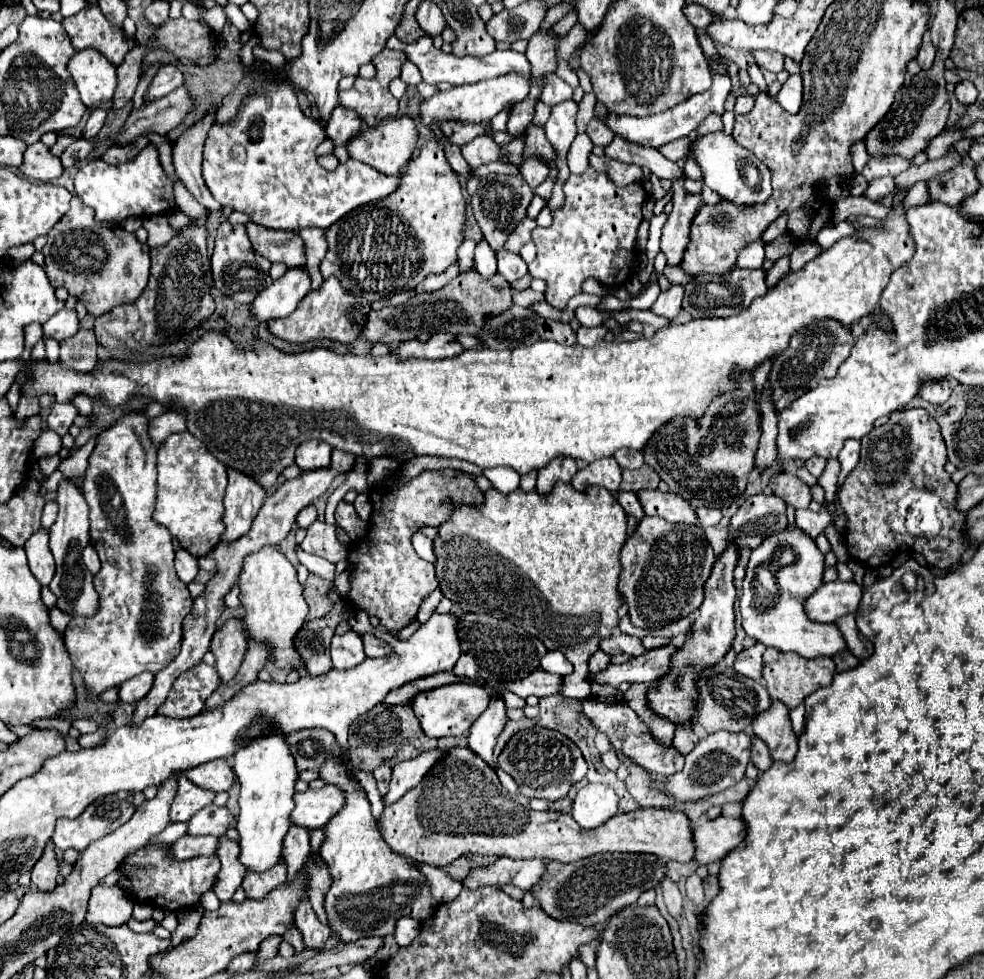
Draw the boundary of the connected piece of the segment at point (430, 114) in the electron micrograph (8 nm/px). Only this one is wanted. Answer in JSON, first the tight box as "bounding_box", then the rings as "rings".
{"bounding_box":[420,74,530,126],"rings":[[[506,74],[502,78],[492,78],[486,82],[456,86],[456,88],[450,88],[448,92],[436,92],[432,98],[422,102],[420,114],[422,114],[424,124],[428,124],[428,126],[432,126],[434,120],[438,120],[438,122],[462,120],[462,122],[480,124],[484,120],[494,118],[504,108],[510,108],[510,106],[522,102],[528,96],[528,90],[530,90],[530,86],[528,86],[526,78],[522,78],[522,74]]]}

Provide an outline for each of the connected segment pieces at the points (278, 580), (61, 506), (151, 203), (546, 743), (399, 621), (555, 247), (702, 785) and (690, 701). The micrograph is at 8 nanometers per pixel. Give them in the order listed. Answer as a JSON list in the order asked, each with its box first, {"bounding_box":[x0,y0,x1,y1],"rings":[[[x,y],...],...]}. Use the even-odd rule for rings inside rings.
[{"bounding_box":[238,546,308,670],"rings":[[[266,546],[244,560],[238,586],[240,586],[240,602],[246,610],[244,624],[248,636],[254,642],[260,642],[266,648],[270,648],[268,652],[270,660],[278,668],[288,668],[288,670],[302,668],[304,662],[296,650],[294,636],[306,622],[308,604],[302,596],[304,586],[296,578],[296,568],[286,560],[286,556],[278,548]]]},{"bounding_box":[50,480,98,618],"rings":[[[62,480],[58,486],[58,518],[50,528],[50,550],[56,560],[56,574],[50,582],[50,590],[56,596],[56,608],[70,614],[72,618],[88,618],[98,612],[98,592],[92,584],[92,574],[82,566],[82,550],[90,542],[90,520],[88,504],[80,488],[68,480]]]},{"bounding_box":[74,146,174,222],"rings":[[[146,146],[132,160],[126,160],[118,166],[106,164],[96,158],[78,168],[74,176],[74,186],[78,198],[94,210],[98,222],[122,222],[130,216],[154,216],[164,214],[174,208],[174,194],[164,192],[164,170],[158,160],[156,146]]]},{"bounding_box":[498,726,588,802],"rings":[[[540,726],[518,730],[518,734],[510,738],[502,754],[498,756],[498,764],[516,780],[522,796],[544,798],[550,802],[562,800],[568,790],[586,776],[588,770],[588,764],[574,742],[570,742],[556,730],[546,730]]]},{"bounding_box":[346,470,484,632],"rings":[[[426,470],[416,478],[400,480],[398,486],[392,488],[390,494],[380,494],[380,486],[374,486],[370,492],[372,502],[372,516],[368,520],[368,532],[360,542],[352,542],[348,546],[348,562],[350,562],[350,592],[346,596],[346,602],[358,610],[364,610],[368,616],[376,616],[382,626],[386,626],[390,632],[402,630],[408,626],[408,622],[418,614],[422,600],[438,588],[436,570],[434,564],[424,562],[412,548],[412,534],[420,532],[424,526],[442,526],[442,522],[450,520],[450,514],[458,504],[468,506],[480,506],[484,494],[476,486],[474,478],[466,472],[460,472],[454,478],[442,476],[438,470]]]},{"bounding_box":[528,166,648,310],"rings":[[[588,166],[582,174],[570,174],[564,182],[566,202],[560,210],[554,210],[554,222],[548,228],[536,226],[532,230],[532,242],[536,244],[536,260],[528,266],[534,278],[546,280],[546,302],[558,310],[564,310],[568,300],[582,292],[582,282],[586,278],[596,278],[604,286],[618,286],[634,274],[632,262],[636,260],[636,230],[642,222],[642,204],[648,198],[642,184],[616,186],[606,172]]]},{"bounding_box":[652,732,750,802],"rings":[[[714,732],[702,738],[690,754],[686,754],[686,764],[680,772],[672,776],[658,776],[652,774],[654,788],[670,794],[672,798],[680,802],[690,802],[696,798],[712,796],[716,792],[722,792],[734,784],[738,784],[746,772],[746,766],[750,762],[750,736],[746,732]]]},{"bounding_box":[648,544,738,722],"rings":[[[728,544],[722,556],[714,562],[712,574],[706,580],[706,598],[700,606],[700,618],[694,622],[694,634],[690,640],[684,642],[684,646],[674,654],[672,658],[672,672],[662,678],[662,684],[658,690],[652,690],[648,694],[648,702],[654,712],[660,716],[670,718],[672,722],[686,722],[694,716],[694,708],[698,702],[696,694],[696,678],[706,668],[716,664],[724,654],[730,650],[734,640],[734,602],[736,602],[736,588],[732,584],[734,580],[734,568],[738,564],[738,550],[734,550],[734,544]],[[696,666],[698,670],[692,670]]]}]

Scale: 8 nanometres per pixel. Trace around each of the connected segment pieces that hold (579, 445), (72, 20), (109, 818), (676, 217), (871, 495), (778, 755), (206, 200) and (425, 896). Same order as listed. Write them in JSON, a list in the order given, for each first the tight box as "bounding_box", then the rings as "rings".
[{"bounding_box":[22,188,916,494],"rings":[[[900,188],[900,192],[894,196],[892,200],[892,210],[890,214],[882,220],[882,228],[858,228],[855,236],[846,236],[840,238],[838,242],[824,250],[818,258],[810,260],[800,272],[788,272],[774,288],[770,288],[766,292],[766,296],[762,298],[754,298],[754,302],[734,314],[734,316],[726,316],[726,318],[698,318],[698,320],[688,320],[682,324],[668,324],[664,328],[660,328],[652,338],[640,338],[634,342],[598,342],[594,348],[584,348],[584,346],[562,346],[558,342],[548,342],[548,340],[540,340],[534,342],[530,346],[518,346],[518,348],[508,348],[508,350],[488,350],[488,348],[478,348],[478,350],[464,350],[464,354],[454,356],[454,358],[446,358],[446,360],[424,360],[424,358],[410,358],[408,362],[400,362],[396,356],[386,354],[380,358],[372,358],[372,356],[354,356],[354,354],[334,354],[326,348],[316,348],[312,352],[302,352],[302,354],[282,354],[276,348],[272,348],[266,342],[254,342],[248,346],[242,346],[238,342],[232,342],[224,332],[206,332],[200,340],[196,340],[190,350],[188,356],[184,360],[172,360],[172,358],[162,358],[158,362],[152,364],[124,364],[118,360],[110,360],[104,362],[102,372],[94,370],[90,374],[78,374],[70,368],[62,368],[58,362],[50,364],[50,362],[30,362],[32,374],[26,380],[22,394],[28,396],[42,396],[44,392],[52,394],[56,398],[56,402],[70,402],[72,396],[76,396],[78,392],[86,392],[92,398],[100,396],[104,400],[106,406],[122,406],[126,404],[126,400],[132,394],[142,394],[142,396],[152,396],[156,402],[162,402],[166,406],[170,406],[172,410],[178,412],[186,412],[188,416],[188,430],[200,438],[206,448],[228,468],[236,468],[242,474],[248,472],[248,476],[256,478],[268,494],[274,492],[274,482],[280,478],[282,470],[290,464],[294,464],[294,452],[300,446],[300,442],[310,440],[310,438],[320,438],[324,442],[328,442],[332,448],[344,448],[346,452],[352,452],[356,456],[366,456],[368,460],[376,458],[376,456],[390,456],[398,462],[408,462],[412,458],[416,458],[416,454],[420,456],[442,456],[442,458],[462,458],[468,460],[472,464],[478,464],[480,468],[496,468],[496,466],[510,466],[514,468],[518,474],[528,474],[532,470],[540,470],[544,466],[548,466],[554,458],[558,456],[566,456],[566,458],[574,458],[574,460],[584,460],[584,462],[594,462],[598,458],[604,456],[612,456],[616,450],[620,448],[632,448],[632,450],[642,450],[646,446],[646,442],[652,438],[654,430],[658,430],[660,426],[664,426],[666,422],[670,422],[676,416],[684,416],[684,418],[700,418],[706,412],[706,406],[710,406],[710,402],[718,396],[718,394],[726,394],[730,390],[736,388],[734,378],[734,368],[738,368],[740,372],[748,370],[756,370],[766,358],[776,358],[780,356],[788,344],[790,338],[800,332],[802,328],[820,322],[820,320],[836,320],[842,326],[850,328],[854,322],[870,316],[880,302],[880,294],[886,288],[890,274],[908,262],[910,256],[914,256],[916,244],[914,238],[910,234],[908,222],[906,222],[906,210],[902,206],[904,198],[908,194],[908,188]]]},{"bounding_box":[62,6,134,66],"rings":[[[98,6],[80,10],[76,16],[64,18],[62,26],[76,50],[94,48],[102,52],[114,66],[122,64],[124,56],[134,48],[134,42],[124,40],[124,30],[112,26]]]},{"bounding_box":[52,794,136,852],"rings":[[[114,794],[98,798],[98,802],[92,802],[78,818],[58,818],[52,842],[58,850],[74,848],[82,852],[90,842],[114,832],[118,826],[128,822],[134,810],[136,808],[130,800],[120,800]]]},{"bounding_box":[662,178,702,264],"rings":[[[678,178],[678,182],[672,182],[672,202],[674,208],[662,228],[662,252],[668,256],[668,264],[680,264],[688,246],[690,224],[702,206],[702,198],[688,194],[684,190],[684,178]]]},{"bounding_box":[838,408,968,568],"rings":[[[924,408],[896,410],[894,414],[890,414],[890,420],[884,426],[874,428],[870,430],[870,434],[866,434],[866,438],[860,438],[860,444],[860,462],[846,476],[838,490],[840,508],[846,514],[844,542],[848,554],[864,564],[872,562],[872,566],[878,568],[882,564],[888,564],[900,546],[908,546],[922,554],[926,562],[936,568],[954,566],[968,546],[962,536],[966,514],[954,508],[956,484],[944,470],[946,446],[942,442],[938,422]]]},{"bounding_box":[750,702,798,762],"rings":[[[770,702],[770,710],[766,710],[766,714],[758,714],[750,724],[750,732],[768,744],[774,760],[782,762],[792,762],[798,752],[798,738],[788,714],[790,710],[786,710],[782,702]]]},{"bounding_box":[172,112,221,212],"rings":[[[208,112],[204,116],[204,120],[200,120],[198,124],[186,128],[180,138],[176,140],[172,158],[174,158],[174,168],[176,174],[182,178],[184,186],[192,192],[192,196],[206,206],[209,212],[218,211],[221,205],[214,200],[214,196],[210,194],[204,178],[202,178],[202,150],[204,150],[204,140],[206,134],[210,130],[210,126],[214,124],[214,116]]]},{"bounding_box":[318,754,438,942],"rings":[[[340,754],[330,756],[318,774],[320,780],[338,786],[344,794],[342,810],[322,828],[324,842],[320,846],[320,854],[332,876],[332,886],[324,900],[330,928],[342,942],[354,942],[366,936],[394,934],[394,924],[400,916],[410,916],[418,922],[426,920],[438,906],[438,902],[430,896],[426,878],[412,866],[410,860],[394,854],[380,838],[382,834],[376,828],[366,792],[346,766],[344,758]]]}]

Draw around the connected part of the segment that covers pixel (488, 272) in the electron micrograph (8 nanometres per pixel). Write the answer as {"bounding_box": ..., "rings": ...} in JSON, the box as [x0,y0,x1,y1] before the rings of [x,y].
{"bounding_box":[474,240,496,278],"rings":[[[480,240],[476,244],[474,260],[476,260],[476,270],[478,270],[478,274],[482,274],[482,278],[492,278],[496,274],[496,256],[486,240]]]}

